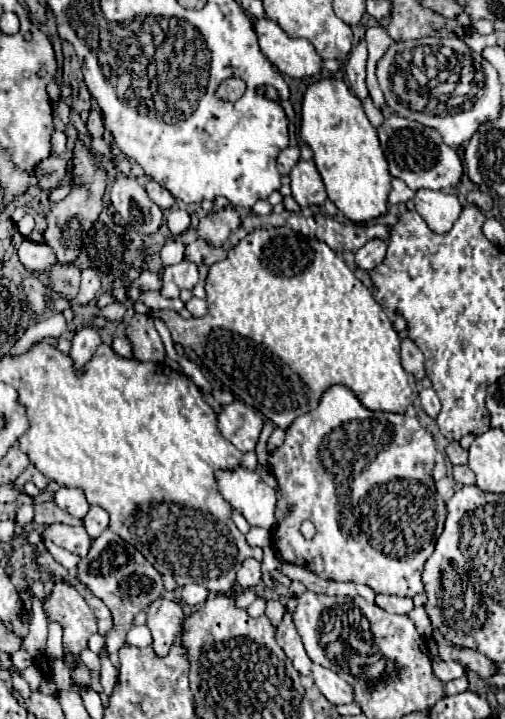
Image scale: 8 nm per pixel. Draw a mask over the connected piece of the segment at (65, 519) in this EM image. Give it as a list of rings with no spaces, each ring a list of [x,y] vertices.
[[[54,502],[34,504],[34,510],[36,510],[34,522],[38,522],[38,524],[56,524],[56,522],[60,522],[60,524],[72,524],[72,526],[82,524],[82,520],[72,518],[68,512],[60,510]]]

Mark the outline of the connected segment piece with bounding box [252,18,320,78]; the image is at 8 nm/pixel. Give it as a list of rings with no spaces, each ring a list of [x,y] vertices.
[[[268,18],[252,20],[252,28],[258,36],[260,52],[282,74],[306,78],[320,72],[320,56],[308,40],[286,36],[286,32]]]

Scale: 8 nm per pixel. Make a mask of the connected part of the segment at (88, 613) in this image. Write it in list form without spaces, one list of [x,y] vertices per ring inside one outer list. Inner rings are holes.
[[[56,582],[52,594],[44,602],[44,610],[52,620],[58,620],[64,628],[64,652],[74,652],[76,658],[86,642],[96,634],[96,614],[86,600],[66,582]]]

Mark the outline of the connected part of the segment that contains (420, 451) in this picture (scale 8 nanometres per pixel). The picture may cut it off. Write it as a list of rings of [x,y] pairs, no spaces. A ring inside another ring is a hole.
[[[330,386],[316,410],[302,414],[300,418],[296,418],[296,422],[292,422],[292,426],[288,426],[286,430],[286,438],[284,444],[274,448],[268,454],[268,464],[272,470],[272,476],[278,482],[276,488],[276,496],[278,496],[278,504],[276,504],[276,526],[272,530],[272,546],[274,552],[278,554],[278,558],[282,562],[288,564],[296,564],[296,566],[304,566],[308,570],[312,570],[314,574],[318,574],[320,578],[328,578],[328,580],[338,580],[338,582],[358,582],[358,584],[366,584],[370,588],[374,588],[376,594],[396,594],[396,596],[416,596],[420,592],[424,592],[424,584],[422,584],[422,568],[424,562],[430,558],[430,554],[434,552],[434,544],[438,540],[438,536],[442,534],[444,528],[444,518],[446,518],[446,508],[444,508],[444,500],[440,498],[440,494],[436,492],[434,480],[432,480],[432,468],[434,468],[434,458],[436,458],[436,446],[434,446],[434,438],[432,434],[418,422],[418,418],[410,418],[406,414],[390,414],[390,412],[372,412],[368,408],[364,408],[364,404],[356,398],[356,394],[352,394],[352,390],[348,390],[346,386]],[[286,510],[292,510],[292,514],[286,514]],[[304,520],[310,520],[316,526],[316,536],[312,540],[306,540],[300,534],[300,524]]]

